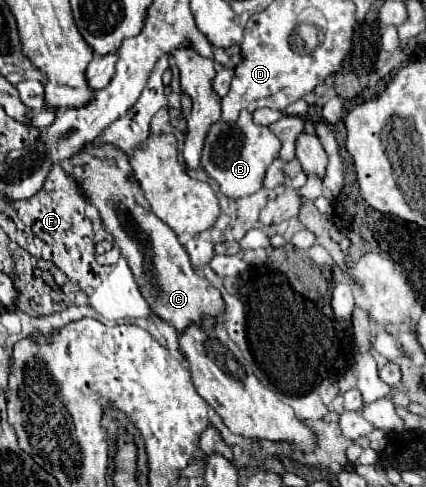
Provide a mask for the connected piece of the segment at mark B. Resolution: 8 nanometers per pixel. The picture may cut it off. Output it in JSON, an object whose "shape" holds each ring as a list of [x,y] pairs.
{"shape":[[[241,111],[239,119],[235,123],[217,121],[211,125],[205,145],[203,145],[203,157],[201,167],[209,173],[211,179],[215,179],[227,197],[247,197],[261,189],[263,177],[267,167],[279,157],[281,141],[275,137],[275,133],[269,127],[255,125],[249,111]]]}

